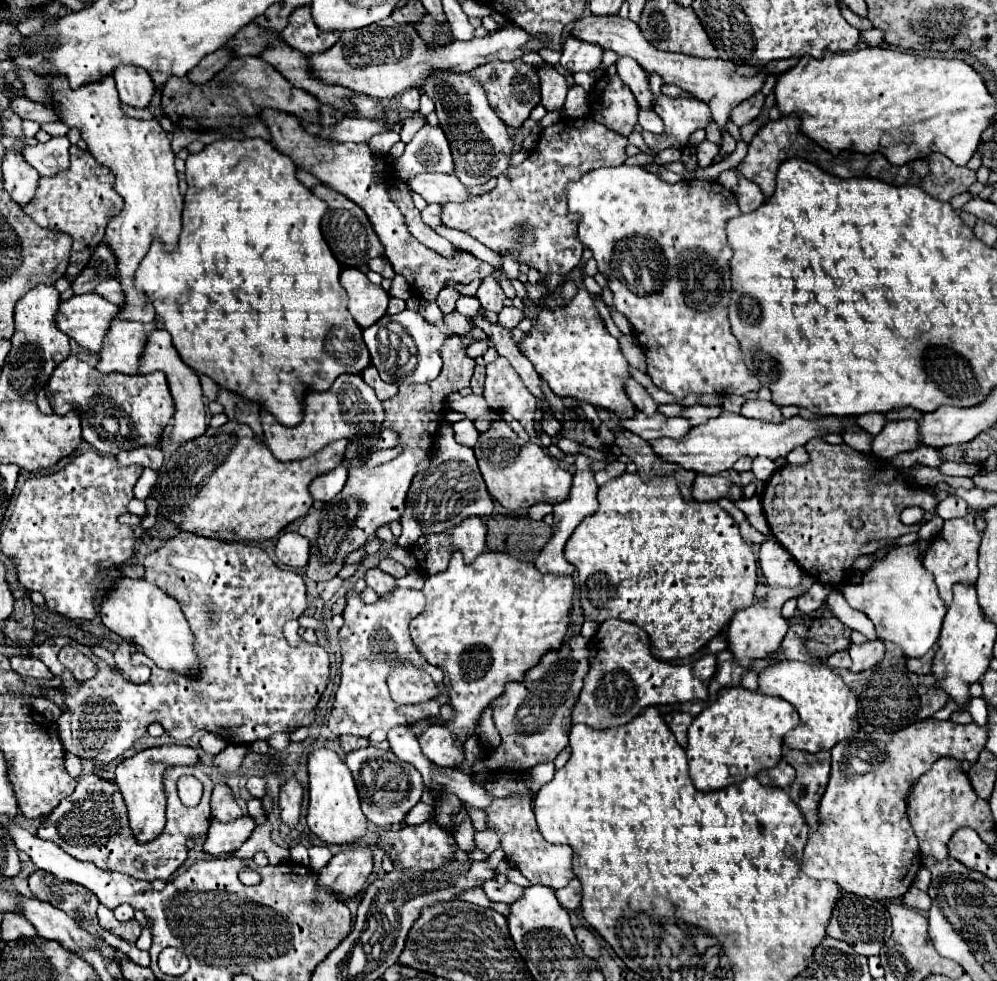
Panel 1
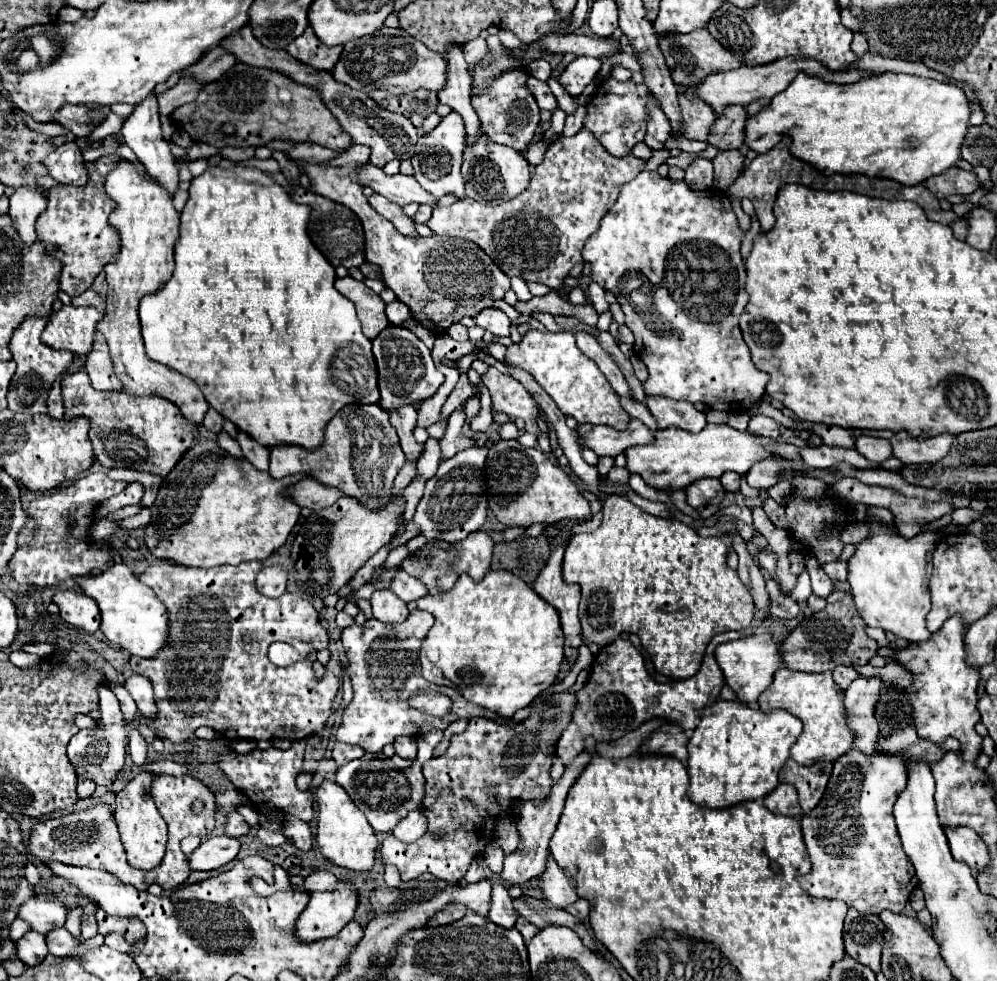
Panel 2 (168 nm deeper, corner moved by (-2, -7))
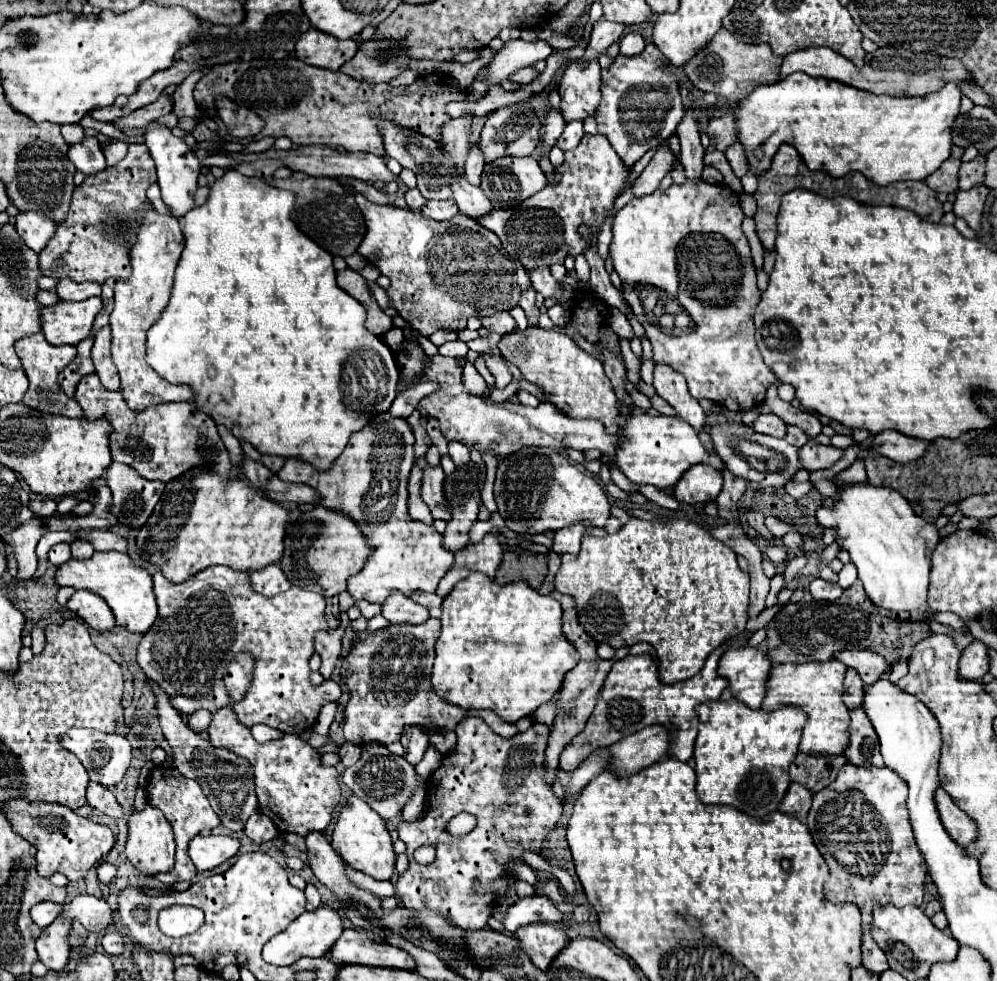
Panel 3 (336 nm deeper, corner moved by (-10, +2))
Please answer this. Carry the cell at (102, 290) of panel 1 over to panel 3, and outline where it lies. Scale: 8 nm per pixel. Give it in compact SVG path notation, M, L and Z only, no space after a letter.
M61 279L57 281L55 293L61 301L83 301L93 295L101 295L101 285L97 283L75 283L71 279Z

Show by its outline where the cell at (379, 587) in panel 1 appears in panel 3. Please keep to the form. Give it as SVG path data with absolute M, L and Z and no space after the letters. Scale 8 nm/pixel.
M393 593L385 603L383 603L383 617L389 623L409 623L409 625L419 625L429 619L429 611L421 605L417 605L413 599Z

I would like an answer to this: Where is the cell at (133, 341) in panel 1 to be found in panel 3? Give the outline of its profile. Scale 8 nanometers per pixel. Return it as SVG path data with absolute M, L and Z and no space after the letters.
M103 327L95 335L91 359L93 359L93 365L95 365L95 373L99 375L103 387L109 389L109 391L119 391L119 375L117 375L117 369L113 365L109 345L111 345L111 329Z

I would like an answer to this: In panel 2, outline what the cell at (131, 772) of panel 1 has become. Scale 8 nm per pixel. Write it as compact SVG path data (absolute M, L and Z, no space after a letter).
M149 770L139 772L135 778L131 778L125 784L121 792L117 792L117 802L115 802L115 820L117 820L117 828L121 834L121 842L127 852L127 862L143 870L151 870L163 860L165 844L167 844L167 824L149 796L153 778L155 774Z

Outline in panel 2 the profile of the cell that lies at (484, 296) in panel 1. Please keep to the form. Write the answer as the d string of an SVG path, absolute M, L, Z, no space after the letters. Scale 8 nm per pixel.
M483 308L483 312L479 312L479 316L475 316L475 322L479 326L483 326L485 330L493 332L495 336L509 336L509 332L511 332L509 330L511 320L499 308Z

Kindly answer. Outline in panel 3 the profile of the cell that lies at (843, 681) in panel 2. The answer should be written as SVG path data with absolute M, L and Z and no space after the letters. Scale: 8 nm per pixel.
M847 669L847 677L843 685L843 703L847 709L857 709L863 703L863 689L865 685L861 677L853 669Z

